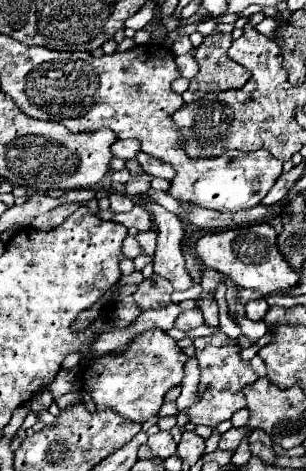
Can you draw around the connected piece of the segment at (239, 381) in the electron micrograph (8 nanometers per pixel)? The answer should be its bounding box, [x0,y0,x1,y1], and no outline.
[182,331,258,427]

